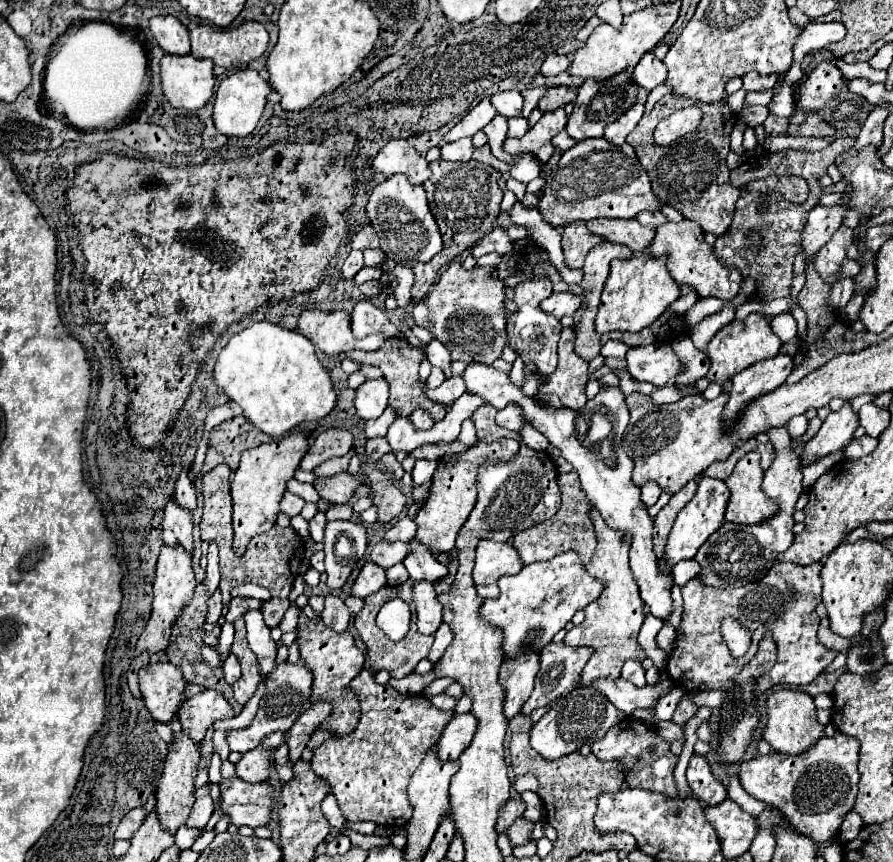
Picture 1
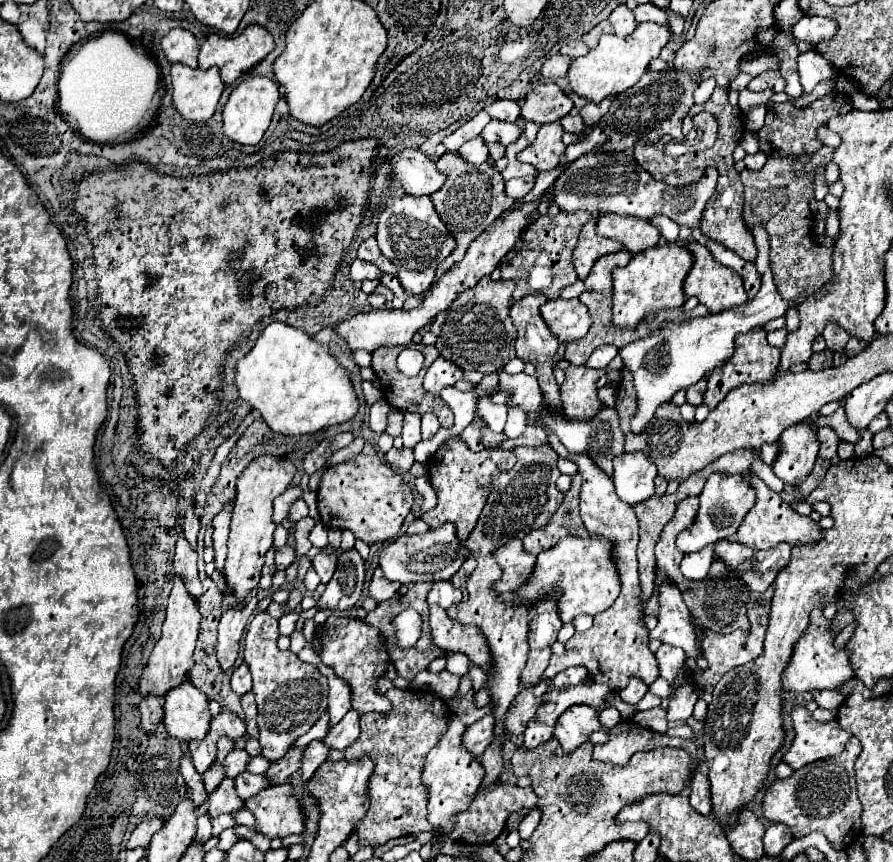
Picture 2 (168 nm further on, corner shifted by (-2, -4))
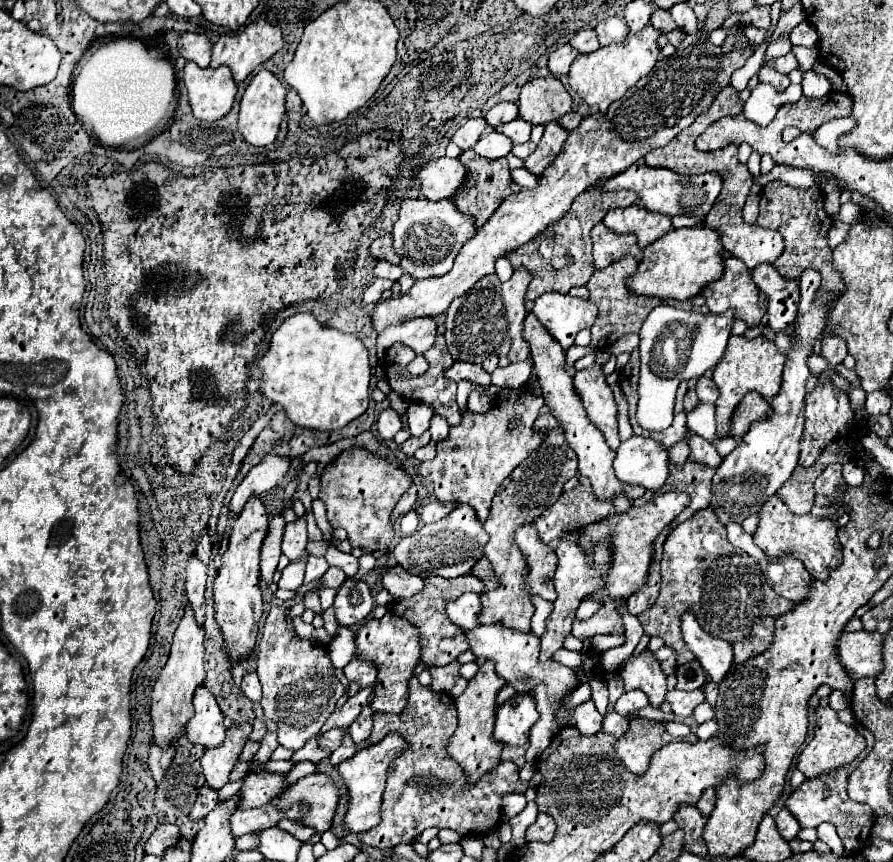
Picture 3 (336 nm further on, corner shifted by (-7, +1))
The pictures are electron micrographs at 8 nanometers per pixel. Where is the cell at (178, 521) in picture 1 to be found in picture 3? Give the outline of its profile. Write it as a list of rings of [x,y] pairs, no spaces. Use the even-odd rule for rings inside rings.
[[[191,556],[187,560],[187,580],[185,580],[185,590],[187,598],[195,610],[195,618],[199,624],[205,620],[205,582],[207,582],[207,566],[197,558]]]

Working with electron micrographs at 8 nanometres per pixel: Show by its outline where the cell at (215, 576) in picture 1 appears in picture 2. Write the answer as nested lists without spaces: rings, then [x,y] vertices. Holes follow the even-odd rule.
[[[232,505],[228,509],[222,509],[214,521],[214,551],[216,551],[216,567],[222,571],[224,567],[224,559],[226,559],[226,539],[228,539],[228,531],[230,531],[230,519],[232,519]]]

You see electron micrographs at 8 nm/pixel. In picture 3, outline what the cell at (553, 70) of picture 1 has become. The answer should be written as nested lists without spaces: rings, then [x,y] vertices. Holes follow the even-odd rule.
[[[563,44],[559,46],[555,52],[549,54],[549,70],[555,74],[555,76],[563,76],[569,72],[569,66],[571,62],[579,56],[579,52],[569,46],[569,44]]]

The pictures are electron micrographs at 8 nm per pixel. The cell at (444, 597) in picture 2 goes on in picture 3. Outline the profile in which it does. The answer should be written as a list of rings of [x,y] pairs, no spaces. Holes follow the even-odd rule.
[[[465,592],[455,600],[449,600],[445,604],[445,612],[451,622],[455,622],[461,628],[473,628],[477,626],[477,612],[479,612],[479,596],[475,592]]]

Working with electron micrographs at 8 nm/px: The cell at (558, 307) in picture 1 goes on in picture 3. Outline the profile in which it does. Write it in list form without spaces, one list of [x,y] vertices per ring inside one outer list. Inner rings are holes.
[[[557,292],[539,296],[531,310],[549,334],[561,342],[563,350],[573,344],[579,330],[591,328],[597,320],[597,306],[593,302]]]

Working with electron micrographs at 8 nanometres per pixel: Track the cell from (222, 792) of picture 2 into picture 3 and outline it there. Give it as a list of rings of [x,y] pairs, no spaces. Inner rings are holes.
[[[249,772],[243,778],[243,786],[239,790],[239,808],[257,808],[271,802],[285,788],[283,774],[269,772]]]

